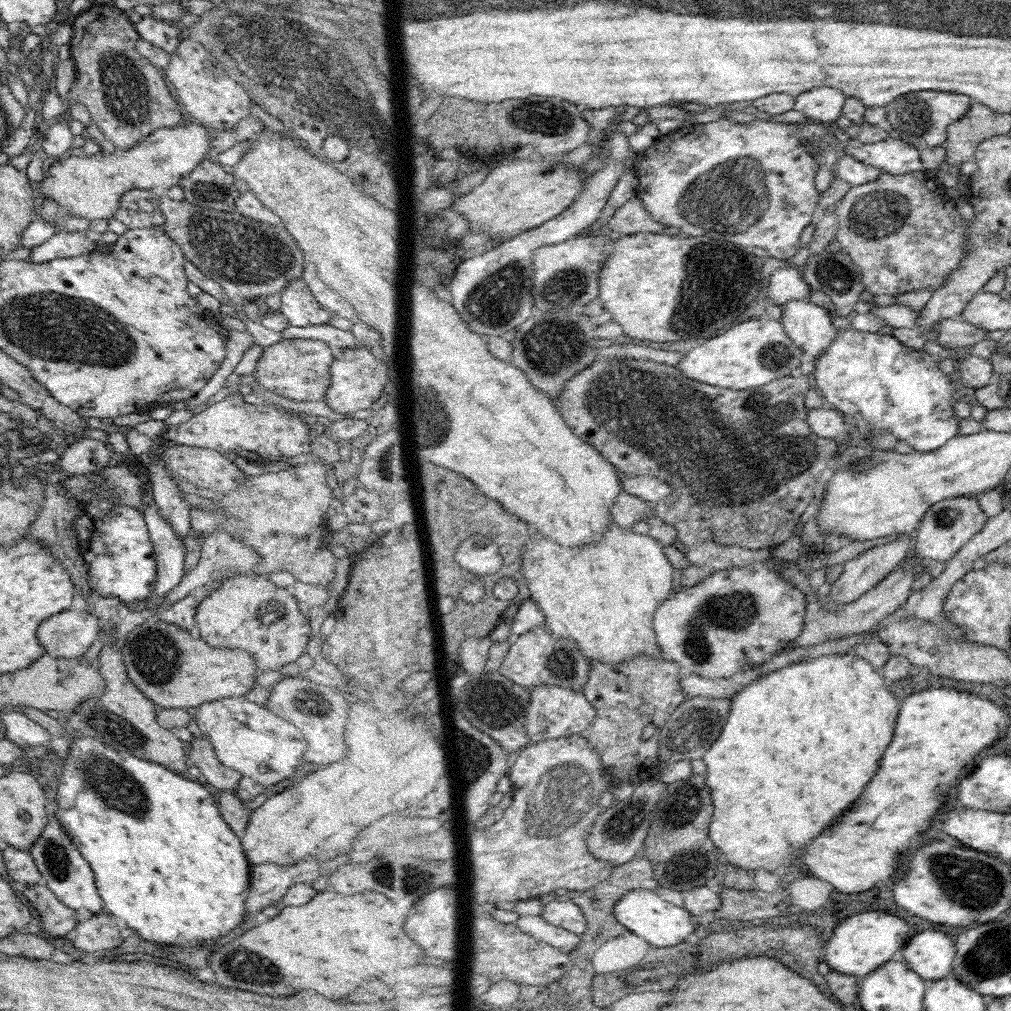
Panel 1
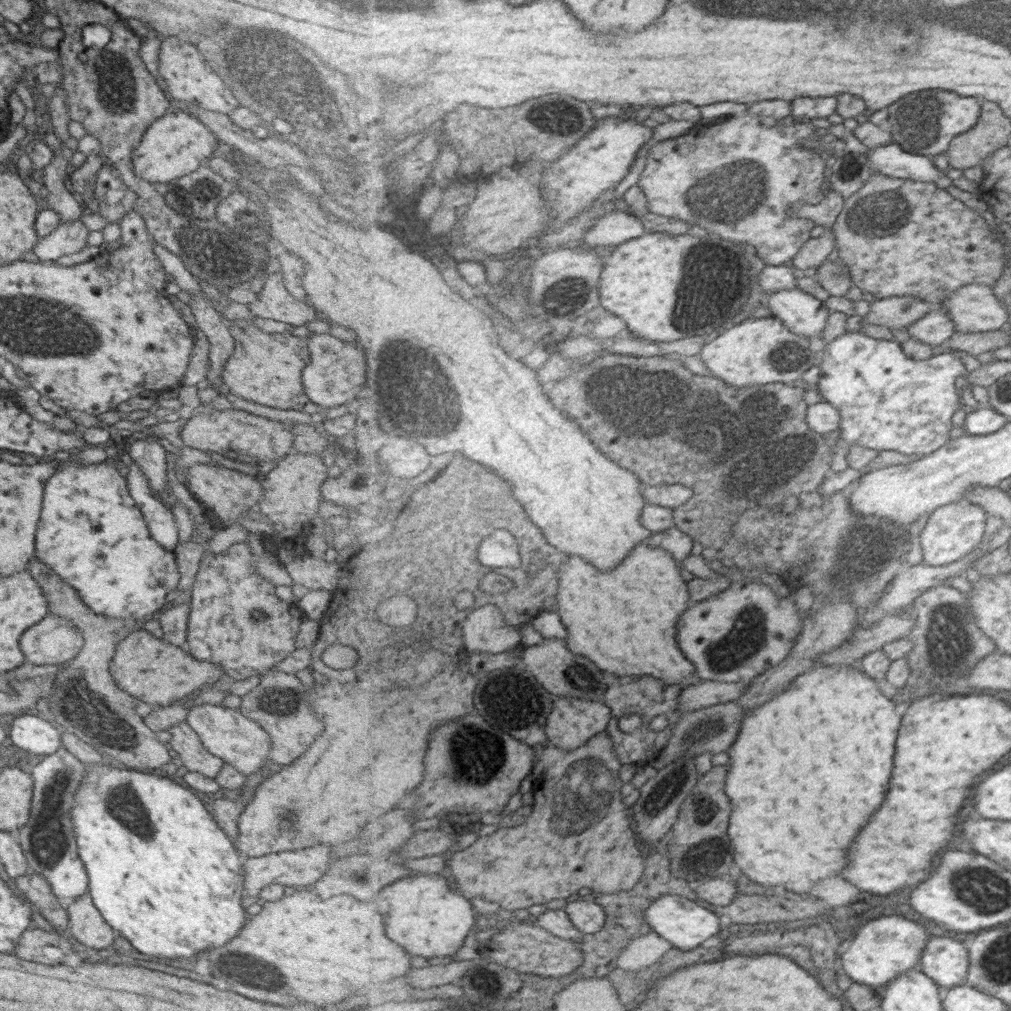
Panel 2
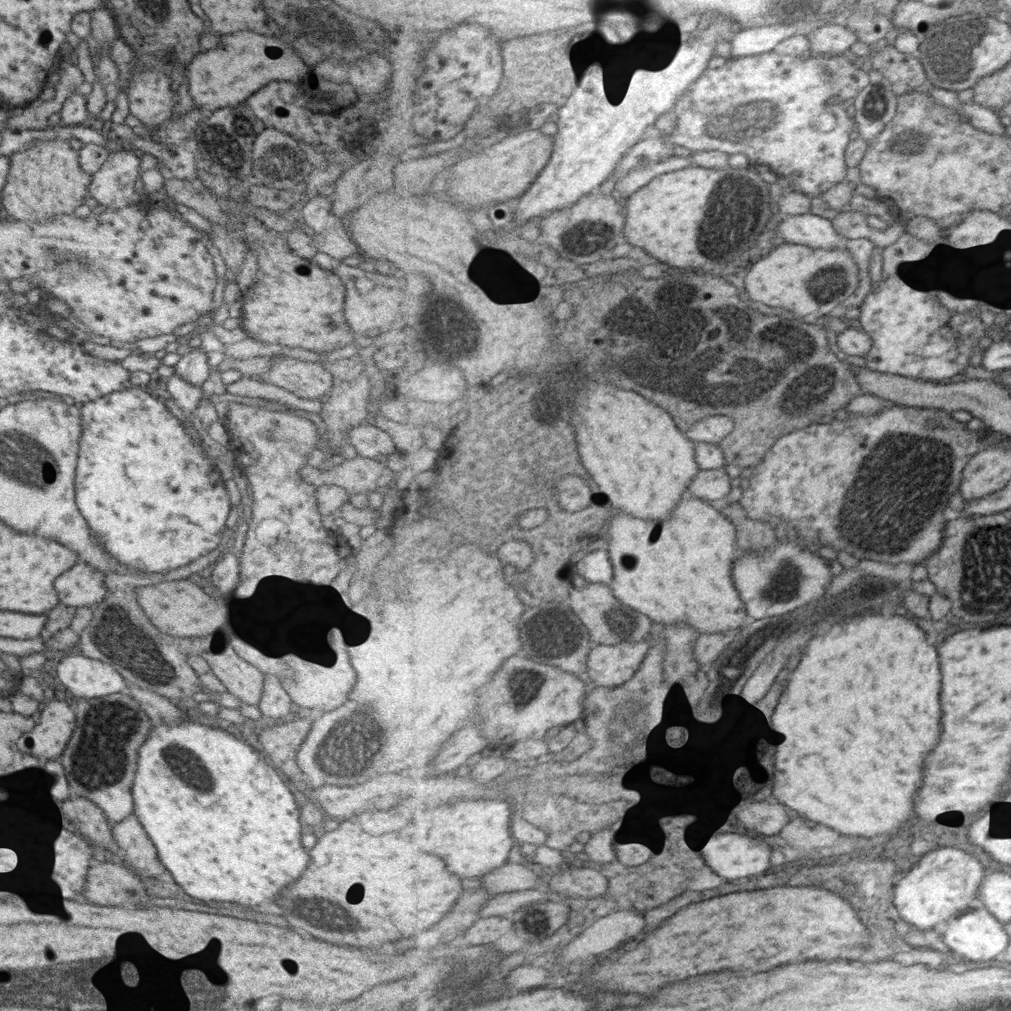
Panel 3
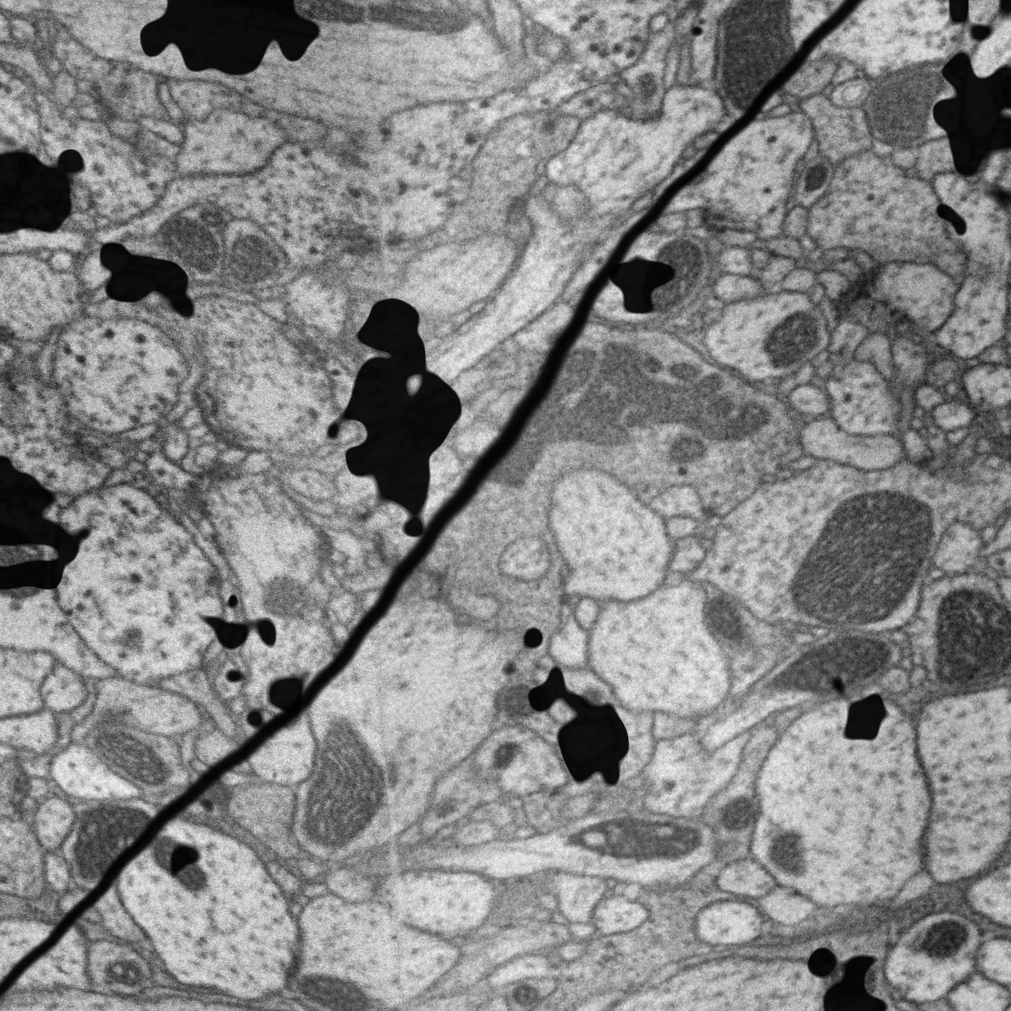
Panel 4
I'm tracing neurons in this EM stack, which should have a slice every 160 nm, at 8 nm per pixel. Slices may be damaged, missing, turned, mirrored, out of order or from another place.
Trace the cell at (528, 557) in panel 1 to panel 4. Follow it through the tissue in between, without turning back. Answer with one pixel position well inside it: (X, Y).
(660, 654)

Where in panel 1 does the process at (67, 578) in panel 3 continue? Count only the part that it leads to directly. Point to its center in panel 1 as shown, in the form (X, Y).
(67, 635)

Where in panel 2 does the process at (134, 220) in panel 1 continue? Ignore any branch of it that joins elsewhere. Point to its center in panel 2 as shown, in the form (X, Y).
(116, 199)

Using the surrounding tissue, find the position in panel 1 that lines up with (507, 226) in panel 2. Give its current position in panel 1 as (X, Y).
(484, 228)

